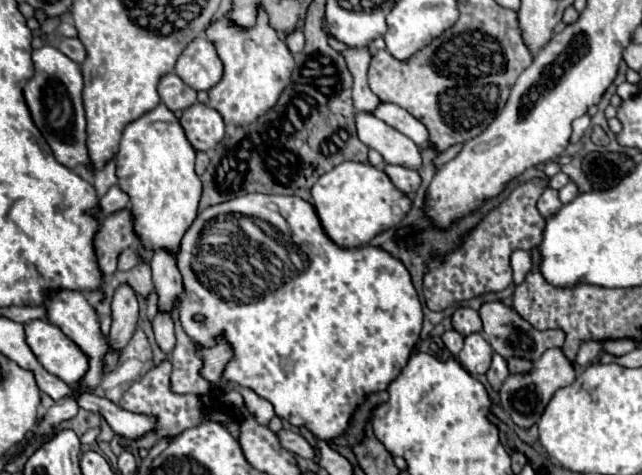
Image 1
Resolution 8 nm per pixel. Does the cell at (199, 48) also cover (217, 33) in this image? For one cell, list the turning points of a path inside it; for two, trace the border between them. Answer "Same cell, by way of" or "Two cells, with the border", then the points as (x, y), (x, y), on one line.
Two cells, with the border (203, 35), (209, 42), (213, 43), (224, 66), (221, 80), (207, 91)

